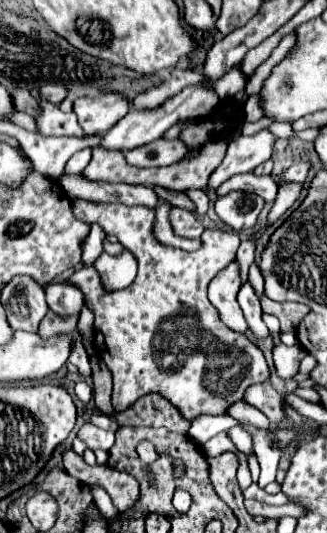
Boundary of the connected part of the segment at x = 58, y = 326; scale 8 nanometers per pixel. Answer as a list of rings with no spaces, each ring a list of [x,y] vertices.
[[[48,309],[46,317],[44,317],[42,323],[40,323],[38,333],[40,333],[40,335],[56,335],[56,333],[62,333],[62,331],[72,331],[76,323],[78,323],[78,315],[60,317],[60,315],[56,315],[52,309]]]

